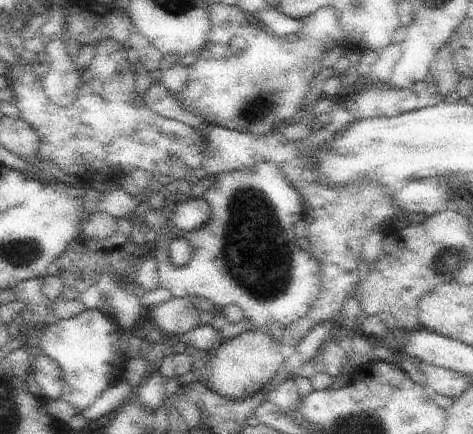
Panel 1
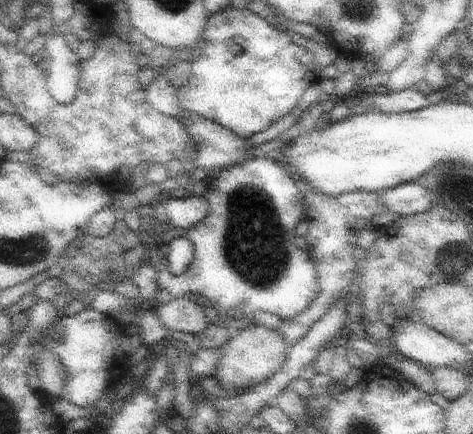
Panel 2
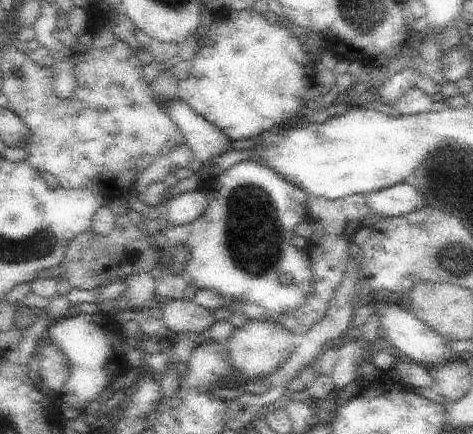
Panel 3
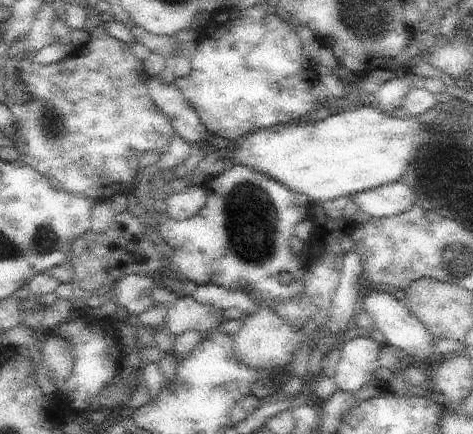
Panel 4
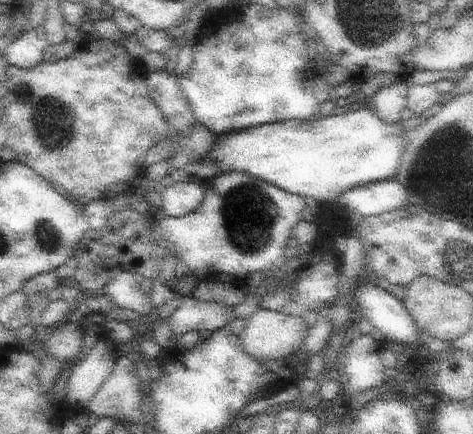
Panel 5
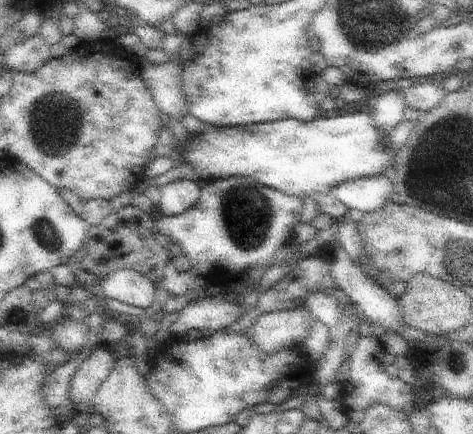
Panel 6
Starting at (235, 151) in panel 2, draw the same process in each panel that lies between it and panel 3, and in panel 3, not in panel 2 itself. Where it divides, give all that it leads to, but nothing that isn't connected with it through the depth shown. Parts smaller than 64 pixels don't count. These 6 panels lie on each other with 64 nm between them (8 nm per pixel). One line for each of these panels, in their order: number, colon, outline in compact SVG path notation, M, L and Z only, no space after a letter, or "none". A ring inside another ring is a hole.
3: M175 94L175 100L167 104L169 118L181 128L185 136L185 144L193 152L195 166L203 166L205 162L219 158L225 152L231 152L231 138L219 126L205 120L201 114L191 110L185 102L181 102Z

